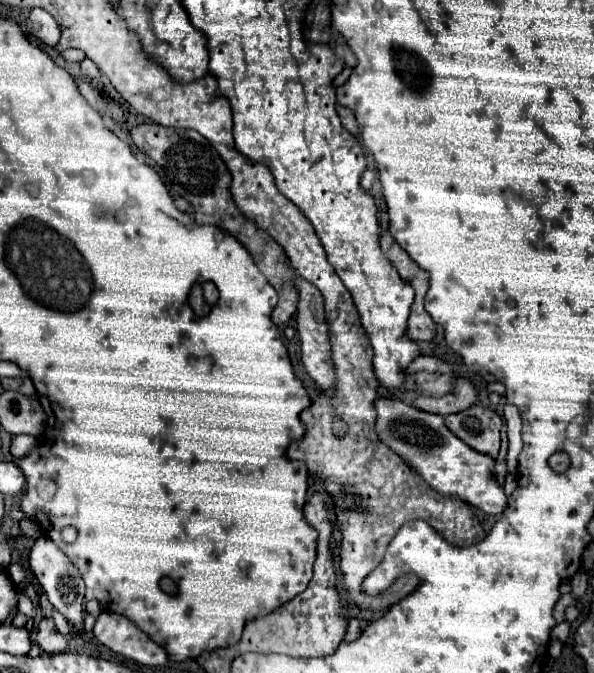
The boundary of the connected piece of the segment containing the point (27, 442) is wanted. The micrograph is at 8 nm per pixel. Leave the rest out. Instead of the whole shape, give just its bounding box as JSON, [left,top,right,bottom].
[10,434,36,458]

